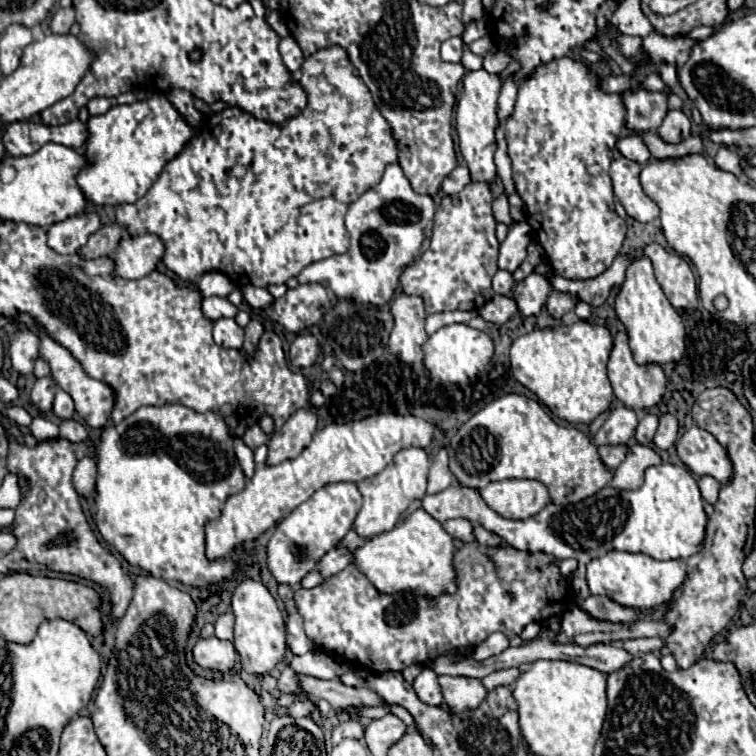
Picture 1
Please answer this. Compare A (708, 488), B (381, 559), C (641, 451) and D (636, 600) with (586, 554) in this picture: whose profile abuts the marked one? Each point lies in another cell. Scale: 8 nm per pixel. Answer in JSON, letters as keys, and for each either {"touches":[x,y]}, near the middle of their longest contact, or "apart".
{"A":{"touches":[700,492]},"B":{"touches":[431,515]},"C":{"touches":[642,482]},"D":{"touches":[662,559]}}

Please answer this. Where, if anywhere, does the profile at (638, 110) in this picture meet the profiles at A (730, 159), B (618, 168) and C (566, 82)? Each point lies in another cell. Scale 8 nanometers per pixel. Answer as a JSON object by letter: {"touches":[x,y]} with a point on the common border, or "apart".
{"A":"apart","B":"apart","C":{"touches":[625,110]}}

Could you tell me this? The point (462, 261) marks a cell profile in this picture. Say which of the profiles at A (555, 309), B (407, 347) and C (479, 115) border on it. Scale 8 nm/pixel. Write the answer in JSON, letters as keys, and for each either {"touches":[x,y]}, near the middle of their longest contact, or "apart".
{"A":"apart","B":{"touches":[419,298]},"C":{"touches":[482,180]}}

